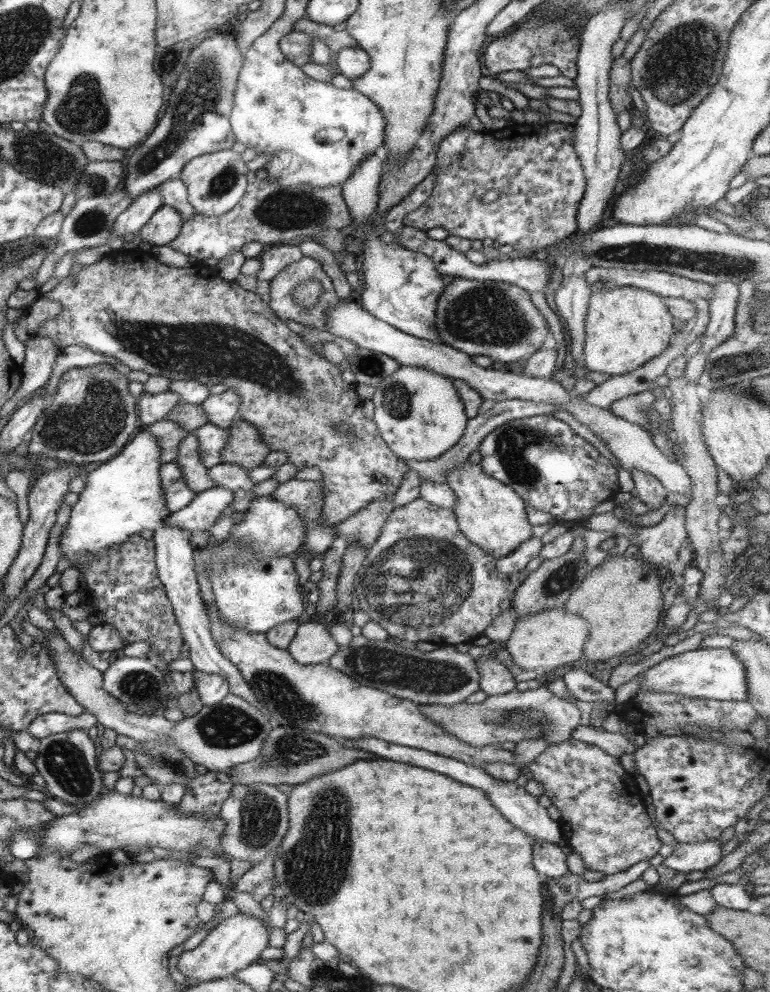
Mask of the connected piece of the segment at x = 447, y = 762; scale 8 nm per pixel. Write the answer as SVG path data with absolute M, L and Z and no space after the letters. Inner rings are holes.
M362 737L356 740L352 739L338 739L342 741L344 748L355 748L356 750L365 750L371 752L376 756L382 758L403 762L412 766L419 766L426 770L433 770L434 772L449 776L460 782L461 784L472 786L478 790L482 790L492 804L518 828L521 828L529 837L536 841L548 841L554 844L562 844L562 829L557 820L552 820L548 811L544 806L540 806L538 797L534 797L522 787L521 781L512 783L499 780L491 777L484 767L475 767L474 765L466 764L461 760L454 760L439 754L429 753L427 750L420 750L409 746L400 746L385 740L380 740L376 737Z

